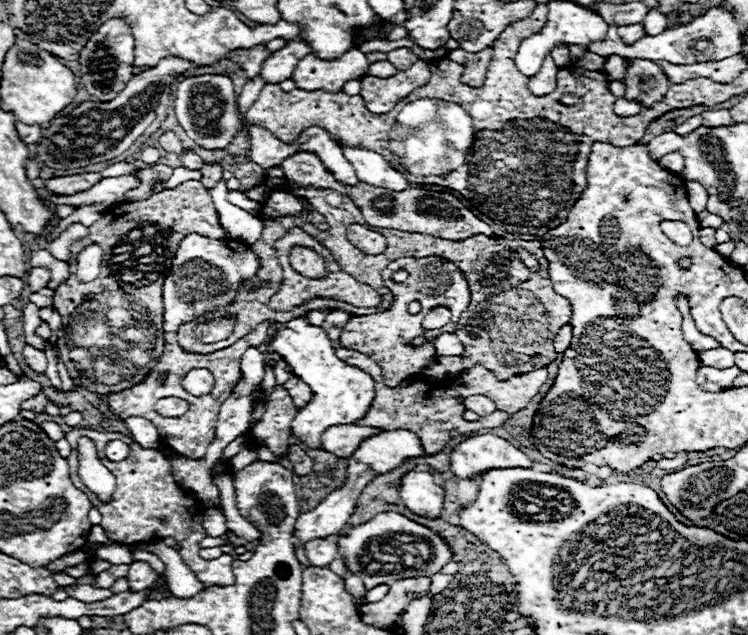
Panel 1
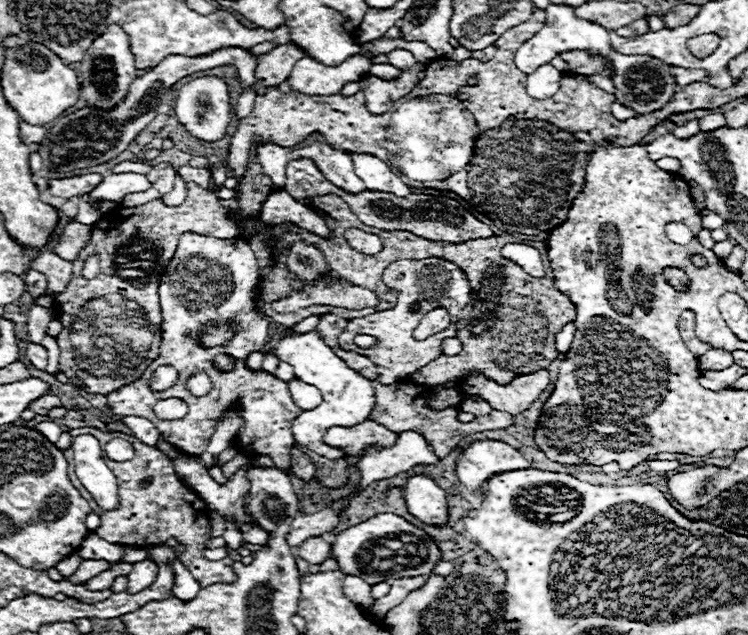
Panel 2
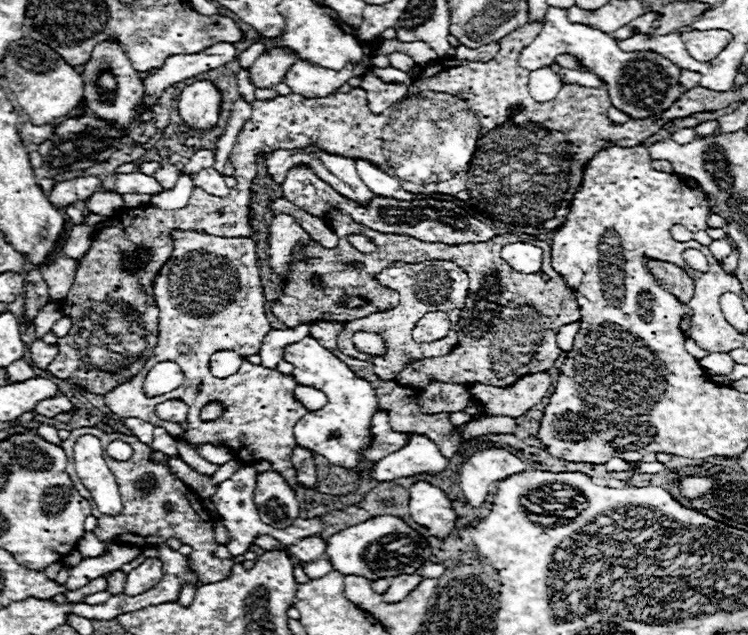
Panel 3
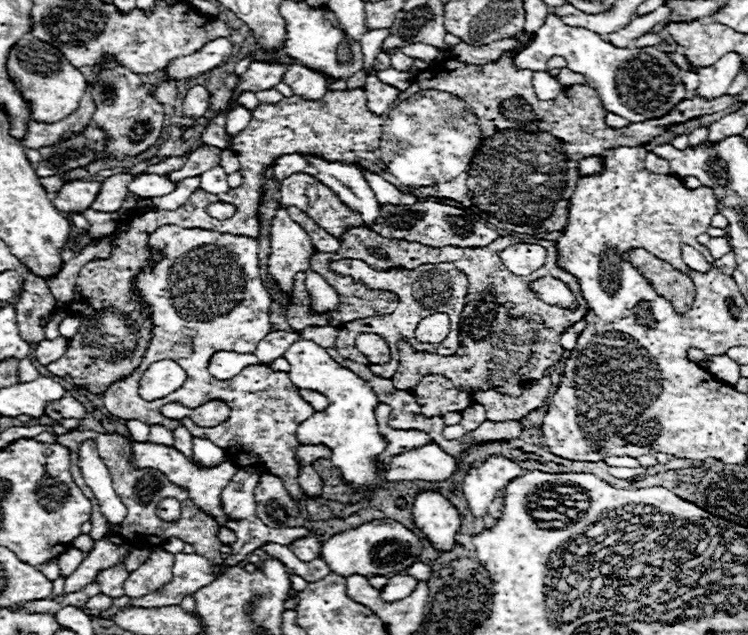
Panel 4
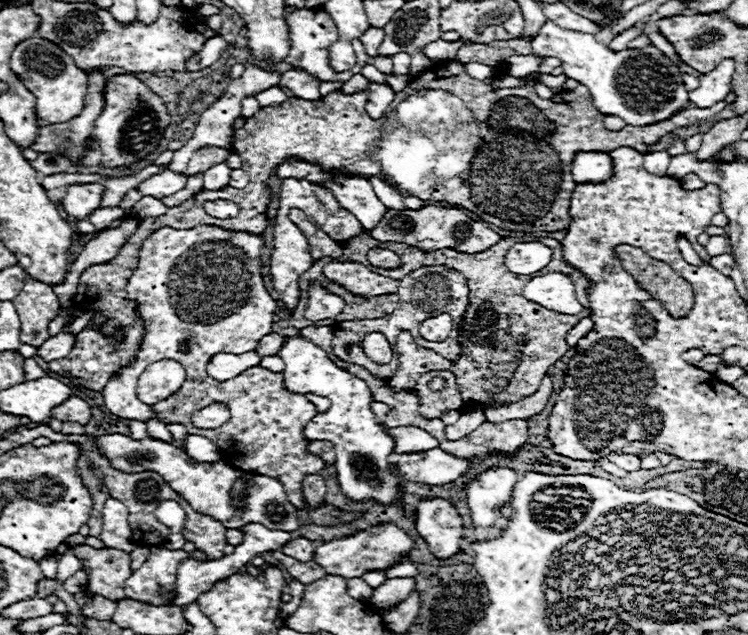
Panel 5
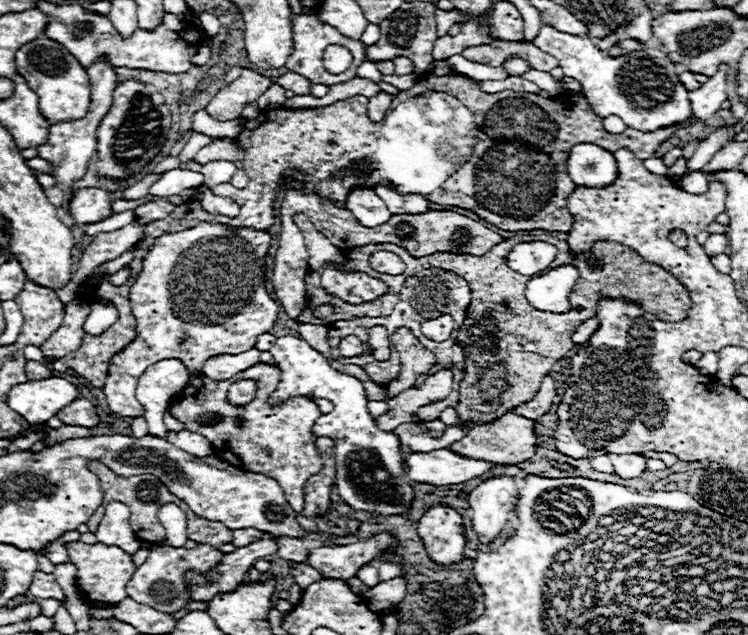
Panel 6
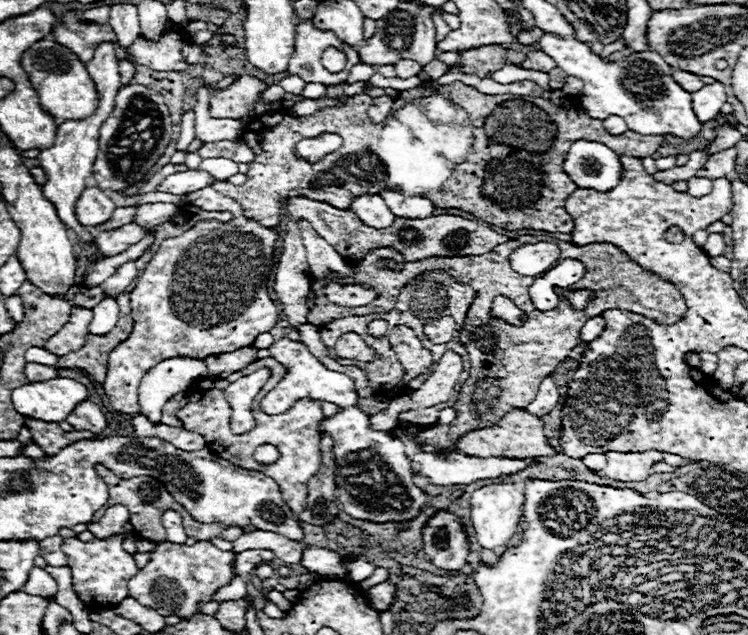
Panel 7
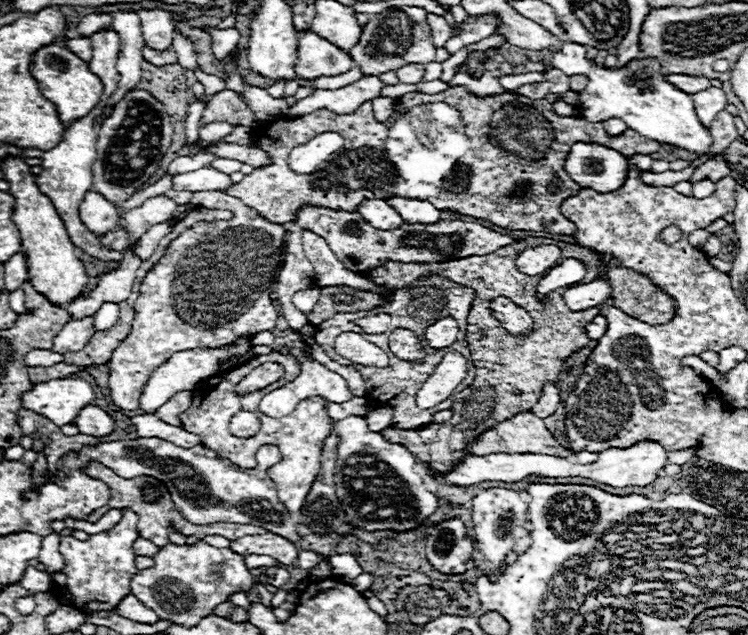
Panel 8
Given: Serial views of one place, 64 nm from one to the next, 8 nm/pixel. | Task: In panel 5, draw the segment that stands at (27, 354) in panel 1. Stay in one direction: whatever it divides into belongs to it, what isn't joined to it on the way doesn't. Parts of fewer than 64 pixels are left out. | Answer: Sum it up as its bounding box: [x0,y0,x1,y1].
[36,330,76,362]

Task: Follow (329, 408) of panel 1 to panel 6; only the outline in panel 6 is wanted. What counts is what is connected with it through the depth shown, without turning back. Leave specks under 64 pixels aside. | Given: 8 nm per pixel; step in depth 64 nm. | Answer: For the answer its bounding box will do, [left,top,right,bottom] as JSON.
[270,336,414,514]

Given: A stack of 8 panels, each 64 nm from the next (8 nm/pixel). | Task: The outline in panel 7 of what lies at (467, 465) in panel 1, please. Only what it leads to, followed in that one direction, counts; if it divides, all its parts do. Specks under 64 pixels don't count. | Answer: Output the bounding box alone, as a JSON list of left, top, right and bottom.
[470,484,524,548]

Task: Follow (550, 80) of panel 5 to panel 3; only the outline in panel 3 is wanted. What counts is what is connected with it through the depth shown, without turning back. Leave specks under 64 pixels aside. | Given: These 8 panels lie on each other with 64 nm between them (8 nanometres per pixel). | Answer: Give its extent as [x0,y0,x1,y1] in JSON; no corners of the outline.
[558,68,606,88]

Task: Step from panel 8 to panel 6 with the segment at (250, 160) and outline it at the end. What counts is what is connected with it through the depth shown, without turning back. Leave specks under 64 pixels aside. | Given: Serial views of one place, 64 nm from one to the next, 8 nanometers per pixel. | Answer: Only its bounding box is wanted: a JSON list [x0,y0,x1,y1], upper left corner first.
[194,140,244,166]

